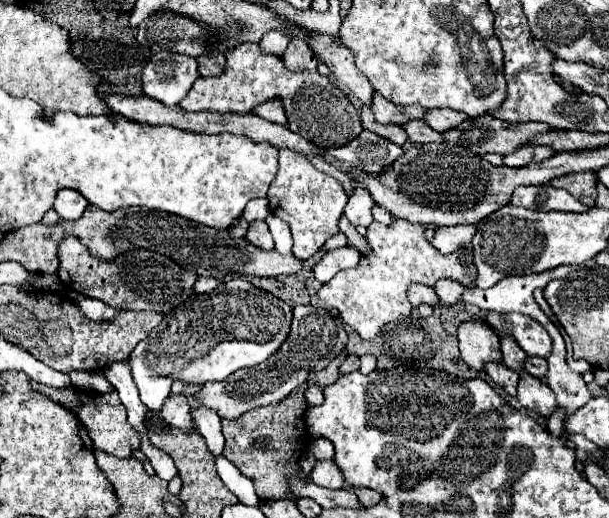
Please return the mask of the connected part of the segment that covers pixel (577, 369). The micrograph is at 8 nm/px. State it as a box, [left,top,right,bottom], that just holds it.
[566,343,592,373]

